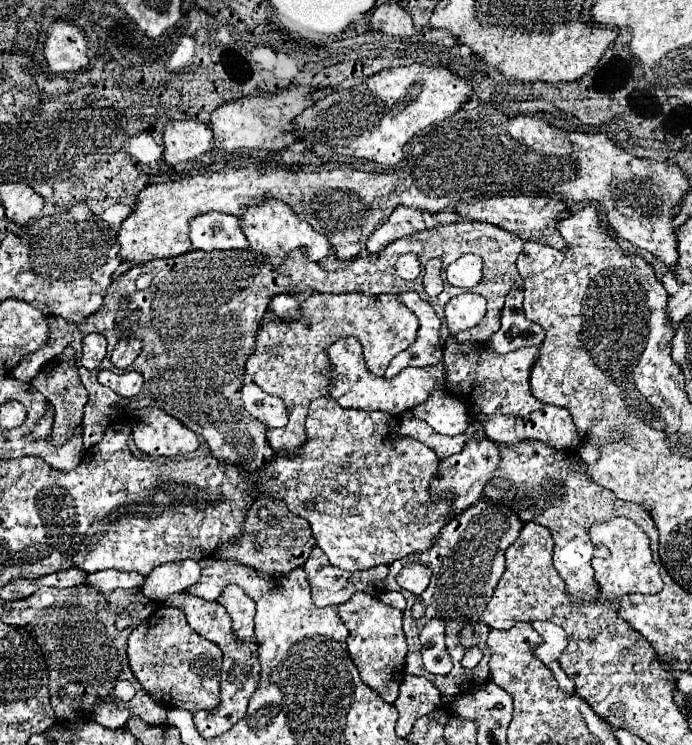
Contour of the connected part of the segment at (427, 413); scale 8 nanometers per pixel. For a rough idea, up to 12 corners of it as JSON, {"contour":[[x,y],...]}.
{"contour":[[435,392],[413,412],[435,432],[463,434],[467,404]]}

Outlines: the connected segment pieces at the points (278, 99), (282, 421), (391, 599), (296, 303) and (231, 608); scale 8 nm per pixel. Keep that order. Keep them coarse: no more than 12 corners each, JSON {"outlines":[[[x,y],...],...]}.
{"outlines":[[[311,88],[227,102],[211,112],[219,150],[283,150]],[[243,378],[245,410],[269,428],[287,424],[287,408]],[[383,592],[383,604],[405,610],[405,598],[399,592]],[[293,294],[273,296],[269,308],[281,320],[299,320],[303,302]],[[227,586],[217,602],[239,640],[253,638],[253,600]]]}

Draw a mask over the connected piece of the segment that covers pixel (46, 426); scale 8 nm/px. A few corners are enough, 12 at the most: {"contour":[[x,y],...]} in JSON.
{"contour":[[53,408],[35,424],[35,428],[23,436],[27,442],[47,440],[53,428]]}

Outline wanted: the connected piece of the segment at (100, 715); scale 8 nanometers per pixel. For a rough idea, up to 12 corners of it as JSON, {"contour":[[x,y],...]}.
{"contour":[[101,702],[93,720],[107,728],[123,728],[127,708]]}

